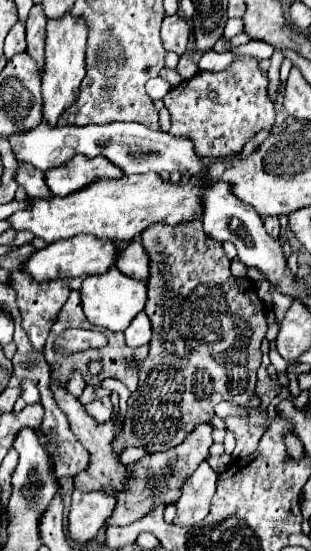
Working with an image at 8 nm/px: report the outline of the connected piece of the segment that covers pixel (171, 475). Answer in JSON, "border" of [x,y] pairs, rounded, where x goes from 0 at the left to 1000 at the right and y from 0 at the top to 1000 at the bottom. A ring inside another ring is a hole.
{"border":[[[650,770],[617,780],[617,788],[566,813],[547,813],[534,820],[482,824],[457,831],[450,838],[412,846],[424,853],[424,868],[412,871],[412,889],[405,893],[367,893],[354,897],[379,900],[379,918],[367,933],[347,944],[347,955],[412,955],[431,944],[469,936],[482,926],[502,922],[502,915],[559,915],[579,904],[579,889],[592,871],[643,846],[643,838],[669,828],[669,813],[682,806],[682,770]]]}

